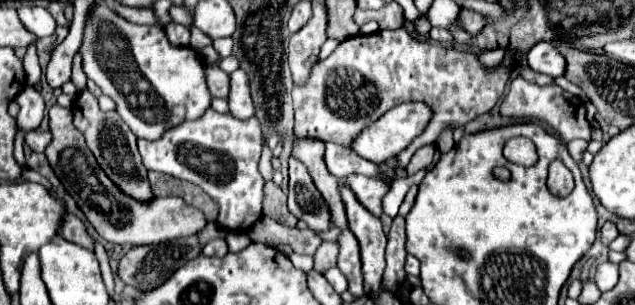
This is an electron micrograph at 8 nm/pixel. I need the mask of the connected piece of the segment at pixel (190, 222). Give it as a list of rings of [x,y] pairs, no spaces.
[[[52,106],[50,112],[50,132],[52,132],[52,142],[46,148],[46,158],[66,188],[66,192],[76,200],[78,208],[86,214],[88,222],[94,226],[94,230],[108,242],[114,244],[130,244],[130,246],[140,246],[140,244],[160,244],[160,242],[170,242],[176,238],[186,238],[196,232],[200,232],[206,226],[204,214],[200,210],[184,204],[182,198],[170,196],[170,198],[154,198],[148,204],[136,202],[134,198],[122,194],[114,182],[100,170],[94,154],[88,150],[84,136],[80,130],[74,128],[72,124],[72,110],[62,108],[62,106]]]

